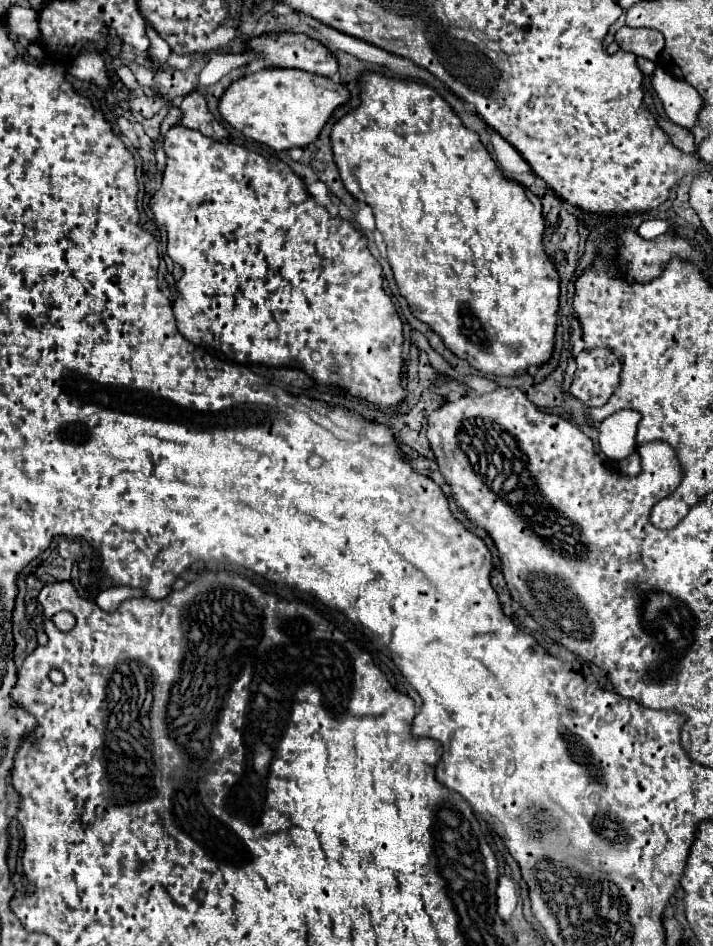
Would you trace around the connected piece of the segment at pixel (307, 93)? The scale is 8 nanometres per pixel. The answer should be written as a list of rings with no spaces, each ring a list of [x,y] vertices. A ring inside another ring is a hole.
[[[268,67],[234,81],[220,99],[222,117],[246,137],[274,151],[288,151],[314,143],[336,107],[350,99],[350,91],[328,77],[300,69]]]

